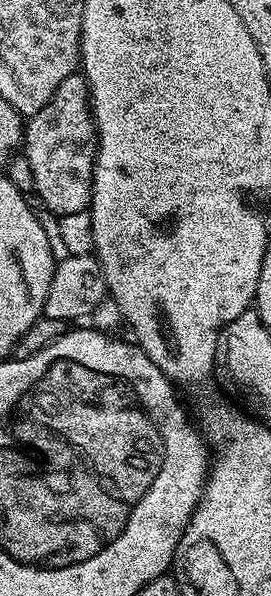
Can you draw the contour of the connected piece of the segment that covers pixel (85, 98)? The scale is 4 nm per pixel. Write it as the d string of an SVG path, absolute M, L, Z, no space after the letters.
M83 73L66 76L62 84L46 100L37 114L27 119L24 128L22 153L30 160L30 172L34 172L34 194L53 216L87 211L92 205L92 169L96 166L96 122L92 119L92 97L88 91L88 81Z

